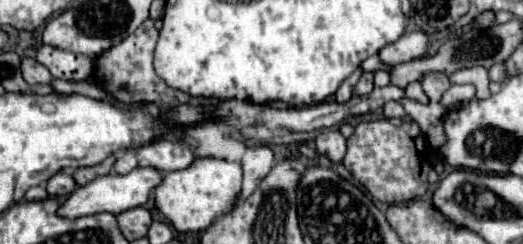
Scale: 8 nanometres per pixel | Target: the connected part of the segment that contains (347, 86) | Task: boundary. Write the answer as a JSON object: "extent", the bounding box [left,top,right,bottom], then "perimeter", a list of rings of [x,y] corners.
{"extent":[336,74,358,102],"perimeter":[[[356,74],[348,76],[348,78],[342,82],[340,92],[336,92],[336,102],[346,102],[346,100],[350,100],[350,98],[352,98],[352,92],[354,92],[354,86],[356,86],[356,82],[358,82]]]}

